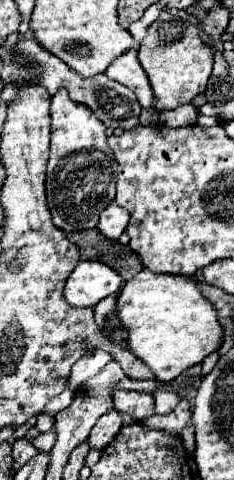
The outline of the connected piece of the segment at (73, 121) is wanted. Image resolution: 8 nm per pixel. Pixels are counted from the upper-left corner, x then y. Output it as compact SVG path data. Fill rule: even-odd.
M60 89L52 97L52 141L50 159L46 171L46 197L52 213L52 223L66 231L92 229L98 223L100 211L112 201L116 193L116 171L118 163L112 149L106 143L106 127L96 119L88 107L72 103L68 91Z

